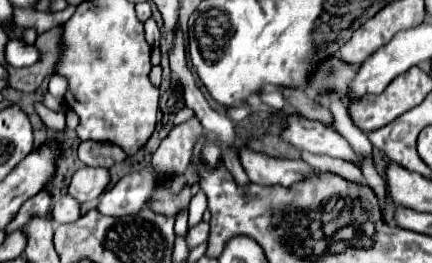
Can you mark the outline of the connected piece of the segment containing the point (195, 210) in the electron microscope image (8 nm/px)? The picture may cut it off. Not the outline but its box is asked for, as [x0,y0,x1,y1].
[188,191,206,227]

